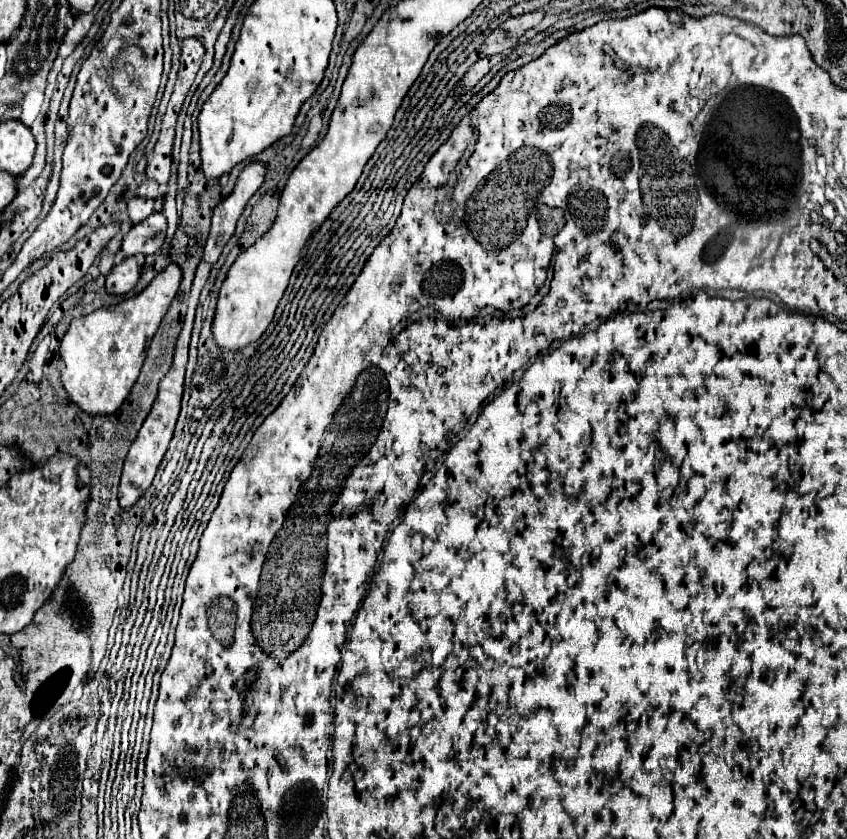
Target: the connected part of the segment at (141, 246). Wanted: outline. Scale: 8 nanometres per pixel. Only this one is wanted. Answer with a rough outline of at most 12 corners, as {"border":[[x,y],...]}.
{"border":[[153,212],[123,236],[125,256],[155,254],[165,240],[165,214]]}

